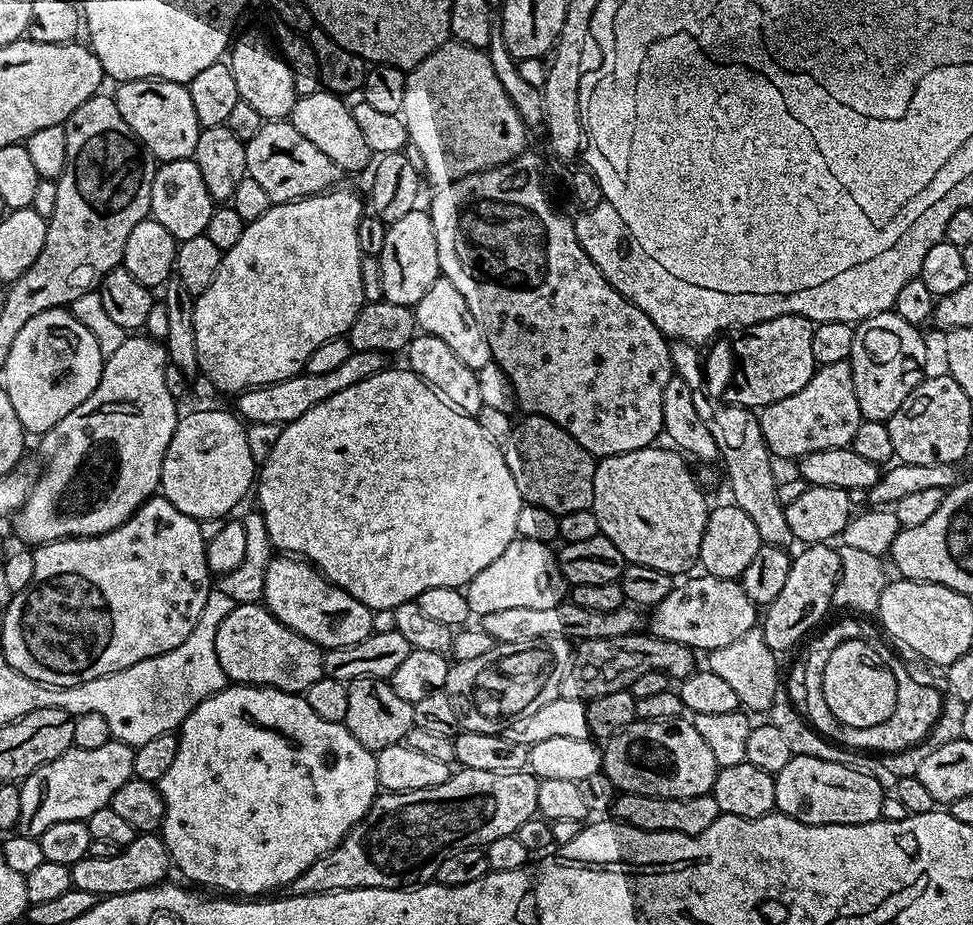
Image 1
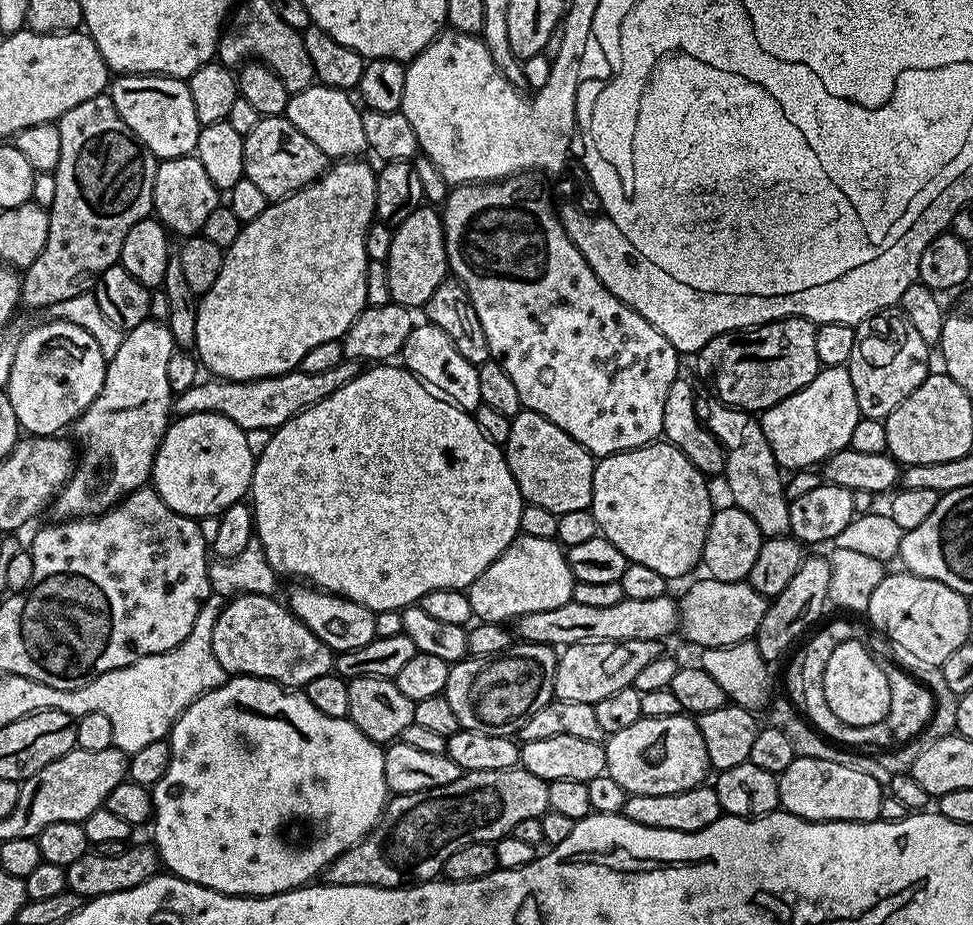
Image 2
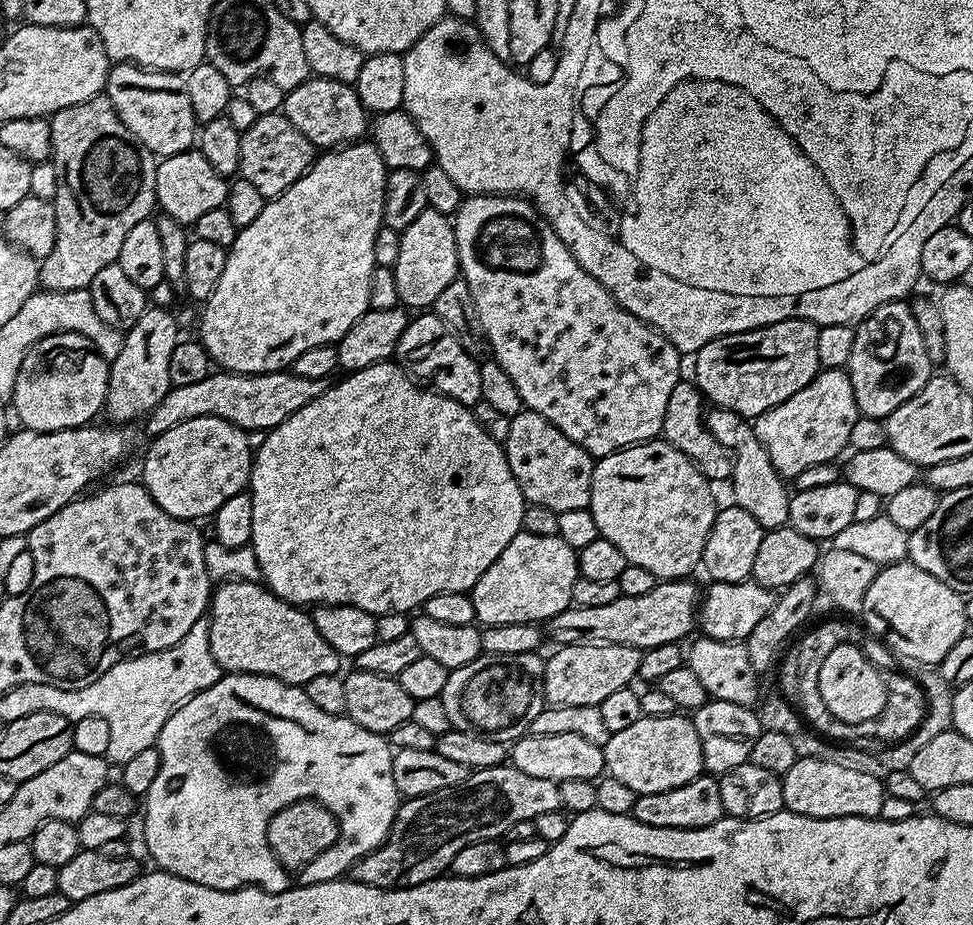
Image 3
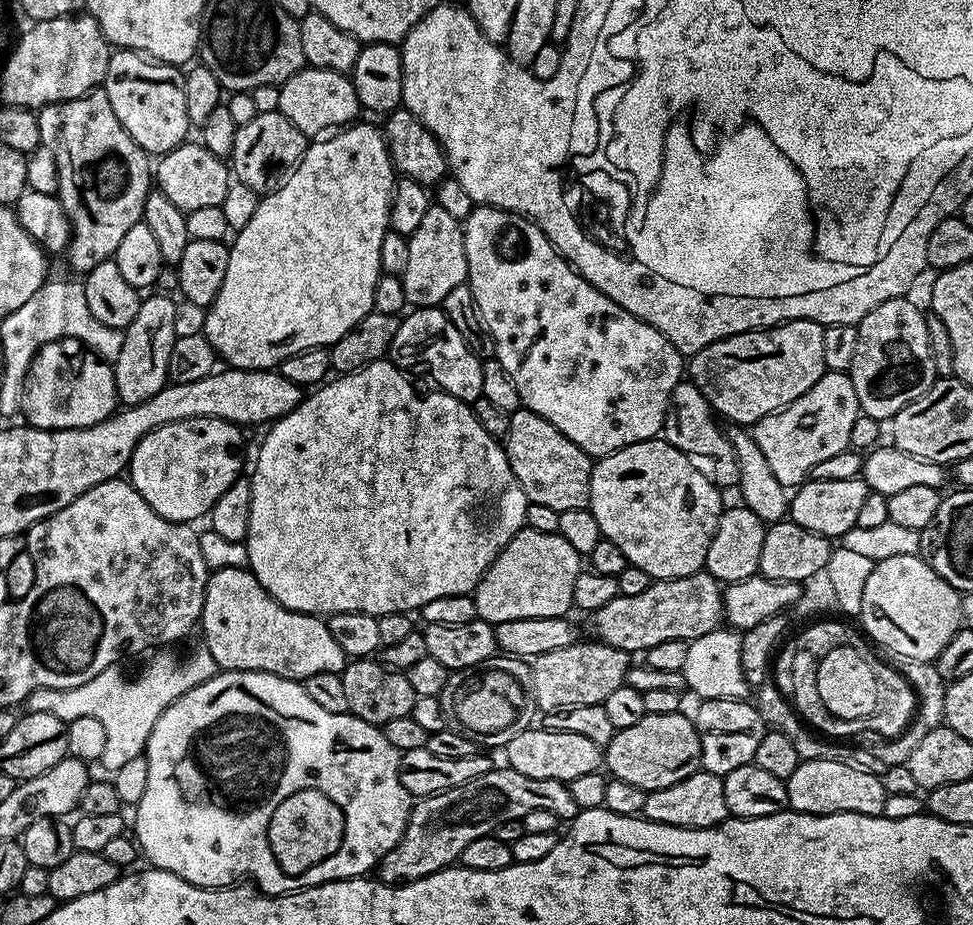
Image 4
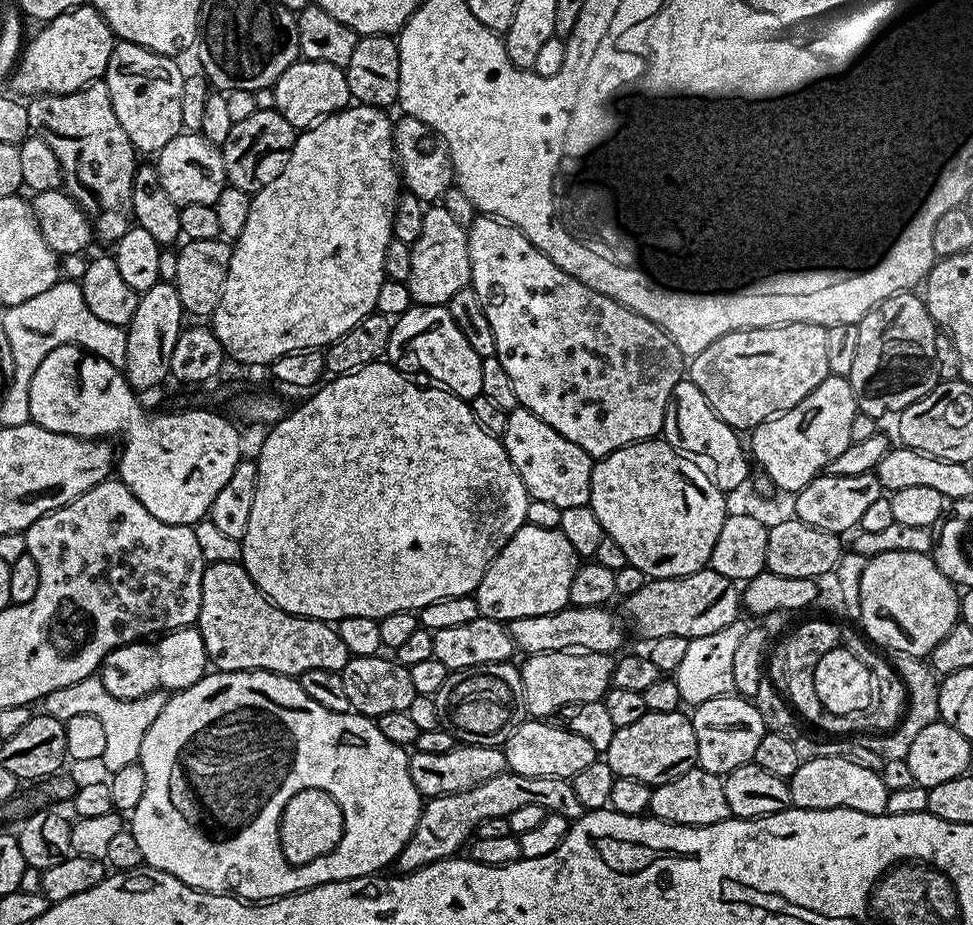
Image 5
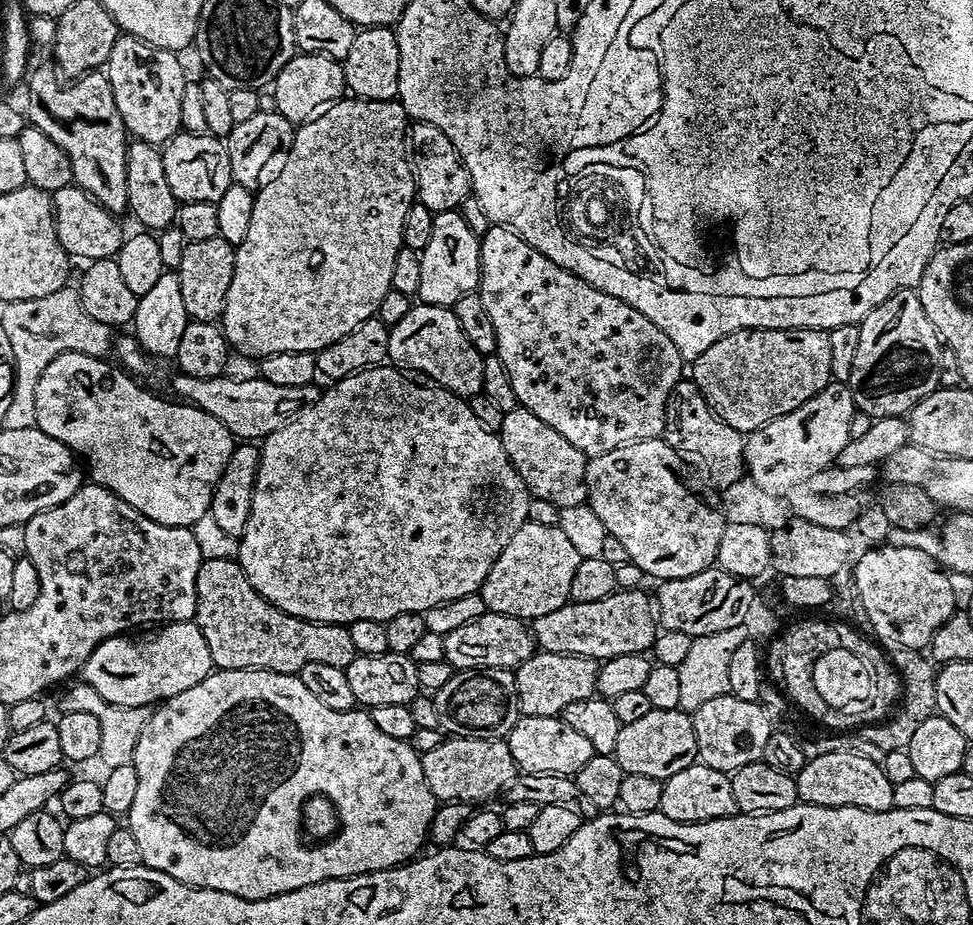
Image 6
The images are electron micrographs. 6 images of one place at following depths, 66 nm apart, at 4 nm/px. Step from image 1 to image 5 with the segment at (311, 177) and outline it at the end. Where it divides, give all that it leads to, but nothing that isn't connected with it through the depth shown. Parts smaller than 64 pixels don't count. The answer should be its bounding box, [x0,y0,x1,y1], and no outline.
[222,107,297,194]

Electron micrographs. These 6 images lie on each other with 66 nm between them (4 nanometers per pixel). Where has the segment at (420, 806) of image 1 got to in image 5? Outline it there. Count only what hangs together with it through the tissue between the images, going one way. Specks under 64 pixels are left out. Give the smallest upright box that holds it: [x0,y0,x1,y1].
[394,770,585,873]

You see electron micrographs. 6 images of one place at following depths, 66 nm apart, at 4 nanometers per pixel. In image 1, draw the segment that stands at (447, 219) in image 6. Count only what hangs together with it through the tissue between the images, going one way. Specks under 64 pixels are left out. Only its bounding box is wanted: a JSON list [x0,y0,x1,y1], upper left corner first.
[379,211,440,308]

